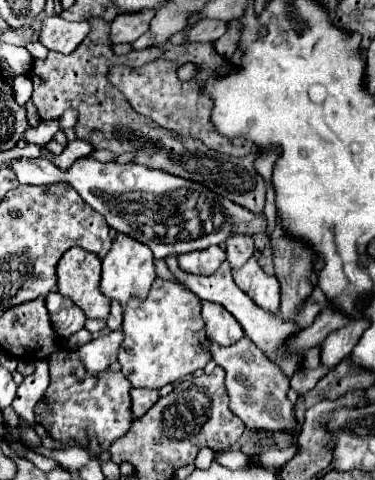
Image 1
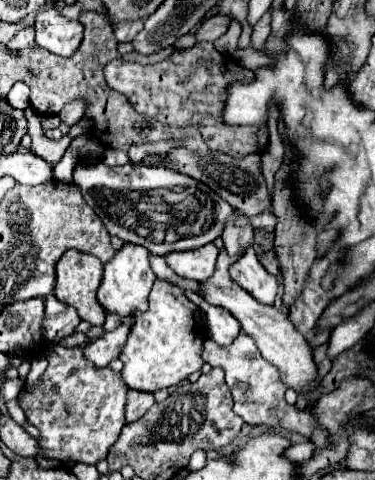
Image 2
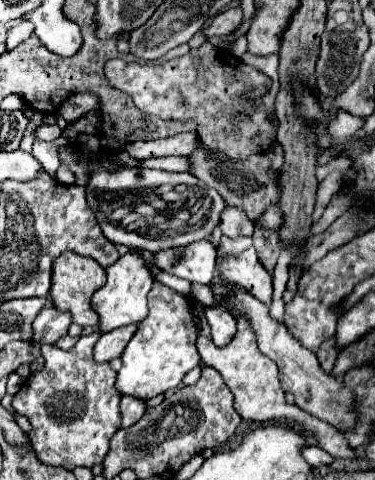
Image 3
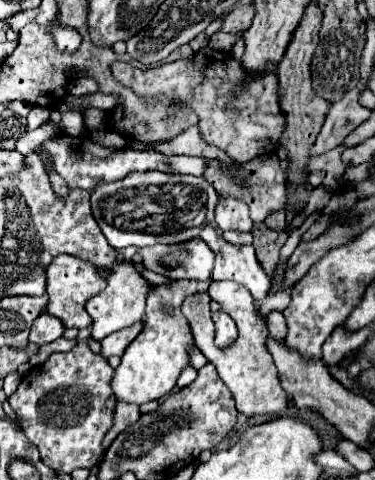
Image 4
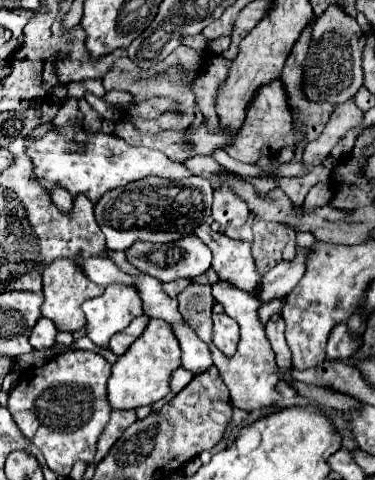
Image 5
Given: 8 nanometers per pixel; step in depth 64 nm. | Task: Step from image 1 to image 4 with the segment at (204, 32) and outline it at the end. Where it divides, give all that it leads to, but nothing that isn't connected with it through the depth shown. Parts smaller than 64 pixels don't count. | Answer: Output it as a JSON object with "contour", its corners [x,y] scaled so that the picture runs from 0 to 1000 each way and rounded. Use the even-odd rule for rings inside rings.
{"contour":[[[640,8],[640,13],[629,13],[629,21],[619,21],[619,25],[603,29],[603,38],[592,42],[587,63],[592,63],[592,67],[661,63],[667,50],[672,50],[672,33],[677,33],[672,8]]]}

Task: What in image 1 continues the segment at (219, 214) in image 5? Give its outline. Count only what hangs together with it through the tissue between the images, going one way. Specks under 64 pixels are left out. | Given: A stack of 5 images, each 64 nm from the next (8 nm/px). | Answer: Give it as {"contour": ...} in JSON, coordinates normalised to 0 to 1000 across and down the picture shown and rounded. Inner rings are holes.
{"contour":[[[619,492],[603,508],[603,529],[608,529],[608,550],[619,563],[645,558],[667,538],[672,538],[677,513],[672,513],[672,492]]]}

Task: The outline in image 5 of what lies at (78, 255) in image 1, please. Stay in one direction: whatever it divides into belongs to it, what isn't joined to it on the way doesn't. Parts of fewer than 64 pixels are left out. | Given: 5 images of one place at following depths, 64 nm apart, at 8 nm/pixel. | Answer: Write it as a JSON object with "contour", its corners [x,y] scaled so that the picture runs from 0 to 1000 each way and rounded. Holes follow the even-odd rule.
{"contour":[[[155,538],[117,563],[117,621],[123,625],[112,633],[112,658],[123,658],[144,675],[155,675],[155,688],[203,692],[203,688],[229,679],[219,629],[235,621],[267,617],[272,608],[277,608],[277,596],[251,592],[203,546],[181,542],[181,538]]]}

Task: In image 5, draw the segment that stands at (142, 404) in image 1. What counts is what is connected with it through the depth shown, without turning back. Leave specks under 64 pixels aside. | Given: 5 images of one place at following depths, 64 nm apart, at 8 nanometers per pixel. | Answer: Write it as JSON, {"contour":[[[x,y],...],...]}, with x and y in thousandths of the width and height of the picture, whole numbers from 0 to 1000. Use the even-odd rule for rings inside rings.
{"contour":[[[299,854],[288,892],[277,892],[261,917],[261,942],[256,942],[251,967],[261,967],[261,958],[272,958],[288,946],[299,925],[325,908],[325,900],[341,888],[352,888],[352,879],[363,879],[363,854]]]}

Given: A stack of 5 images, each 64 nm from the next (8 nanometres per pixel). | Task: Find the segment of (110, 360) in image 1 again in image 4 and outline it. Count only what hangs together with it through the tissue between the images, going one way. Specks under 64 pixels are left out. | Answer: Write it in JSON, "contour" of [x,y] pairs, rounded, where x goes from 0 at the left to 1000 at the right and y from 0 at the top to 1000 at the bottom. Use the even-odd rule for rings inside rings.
{"contour":[[[363,671],[363,675],[347,679],[347,683],[325,683],[325,688],[293,696],[293,700],[283,700],[277,708],[267,708],[267,721],[272,721],[267,742],[272,742],[272,746],[325,742],[331,729],[336,729],[336,721],[368,700],[373,688],[379,688],[379,671]]]}

